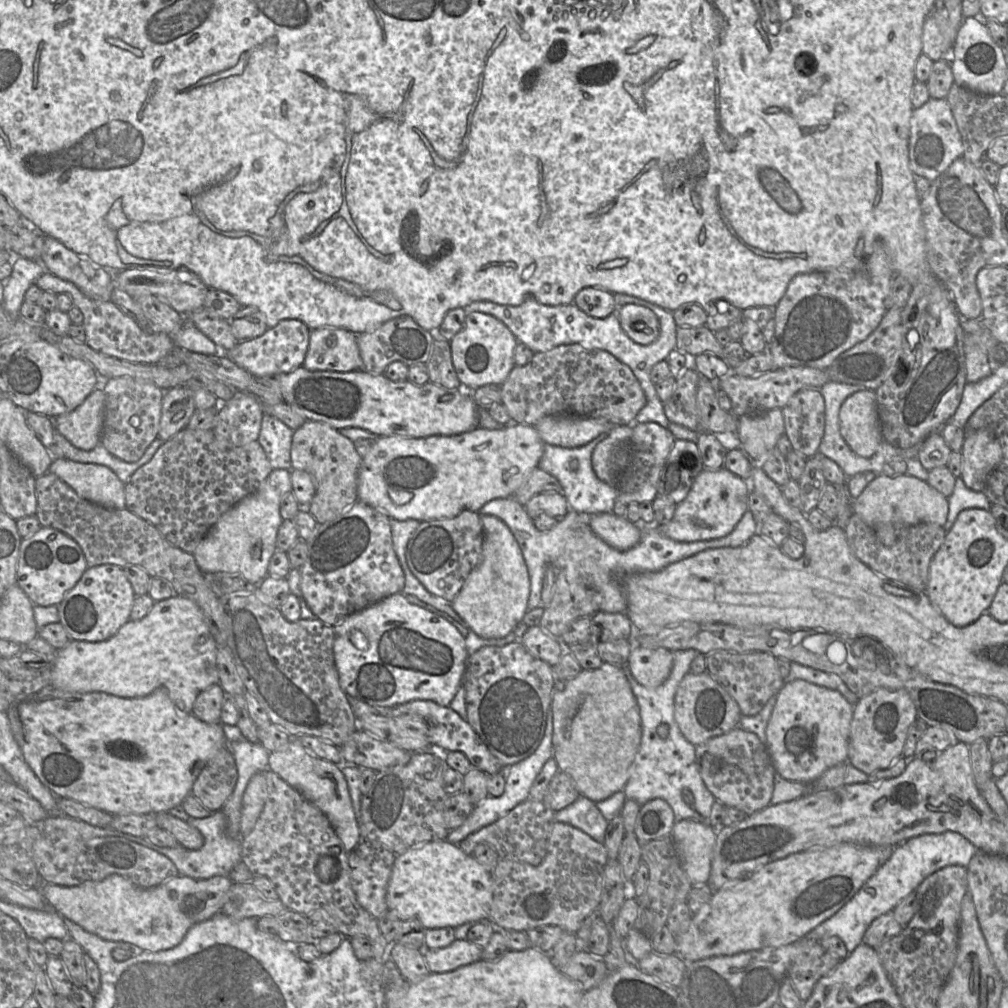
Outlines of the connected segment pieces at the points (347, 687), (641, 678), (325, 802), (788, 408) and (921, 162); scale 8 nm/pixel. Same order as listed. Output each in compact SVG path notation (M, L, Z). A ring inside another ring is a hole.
M403 593L392 594L377 603L345 617L333 626L333 655L338 672L339 685L348 698L354 698L374 708L390 708L414 700L429 700L440 706L448 706L459 686L463 684L468 653L465 638L458 629L443 617L408 602Z
M634 645L626 664L639 684L647 688L656 688L670 675L673 652L666 648Z
M291 738L285 749L269 753L268 766L269 770L299 791L306 800L326 815L348 853L360 843L362 839L340 765L312 755L296 738Z
M802 389L798 391L781 409L785 432L792 448L805 458L814 456L824 435L825 428L825 402L819 389Z
M946 98L929 100L913 109L910 118L909 167L914 176L934 181L958 158L963 157L964 146L956 121Z

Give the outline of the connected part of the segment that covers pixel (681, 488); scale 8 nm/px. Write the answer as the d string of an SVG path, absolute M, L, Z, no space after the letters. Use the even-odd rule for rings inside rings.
M676 440L667 456L657 483L657 496L681 503L697 477L704 469L695 442Z

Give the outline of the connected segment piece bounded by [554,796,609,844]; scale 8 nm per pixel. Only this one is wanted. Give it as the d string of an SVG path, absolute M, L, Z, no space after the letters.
M579 796L575 802L555 812L554 820L578 828L595 841L604 844L609 821L599 811L596 803L585 796Z

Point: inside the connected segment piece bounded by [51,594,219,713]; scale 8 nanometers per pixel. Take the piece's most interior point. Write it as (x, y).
(172, 647)

